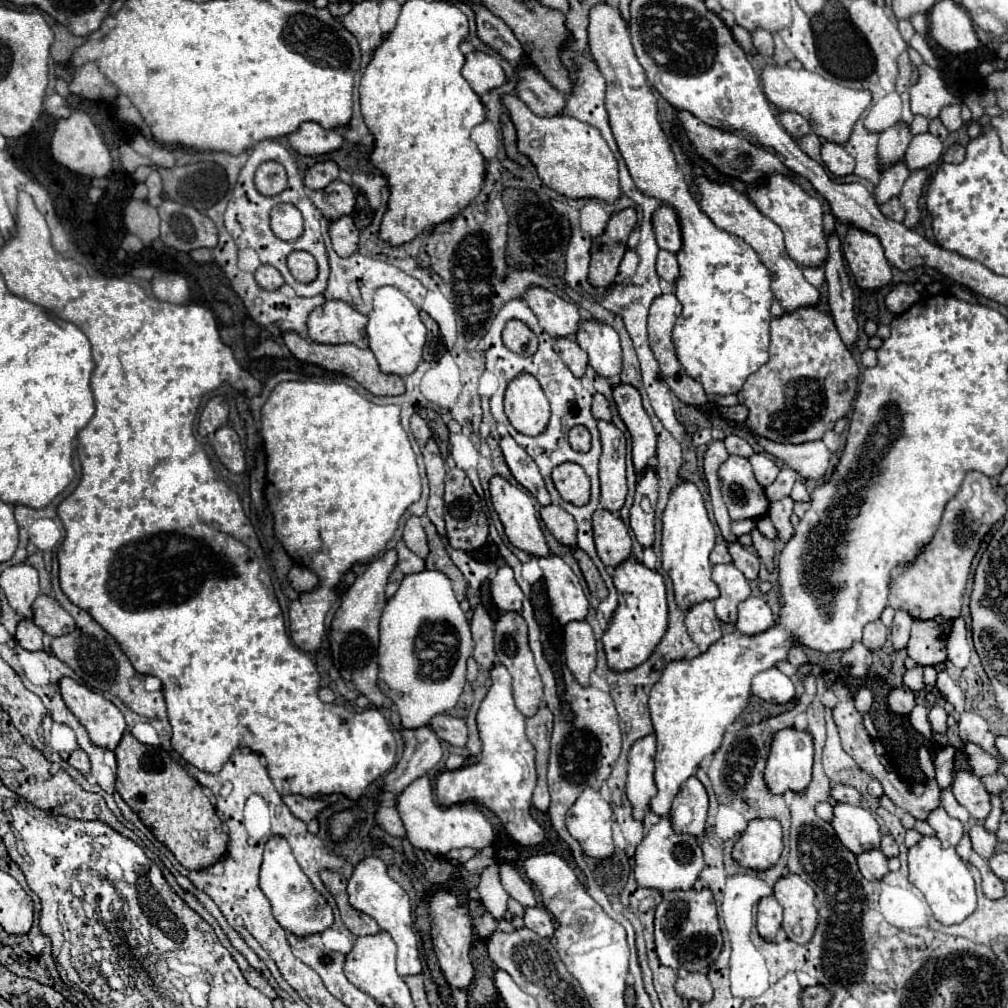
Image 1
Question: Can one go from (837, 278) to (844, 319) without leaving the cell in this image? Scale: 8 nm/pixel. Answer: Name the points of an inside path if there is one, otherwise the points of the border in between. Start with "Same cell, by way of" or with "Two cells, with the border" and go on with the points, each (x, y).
Same cell, by way of (843, 318)

